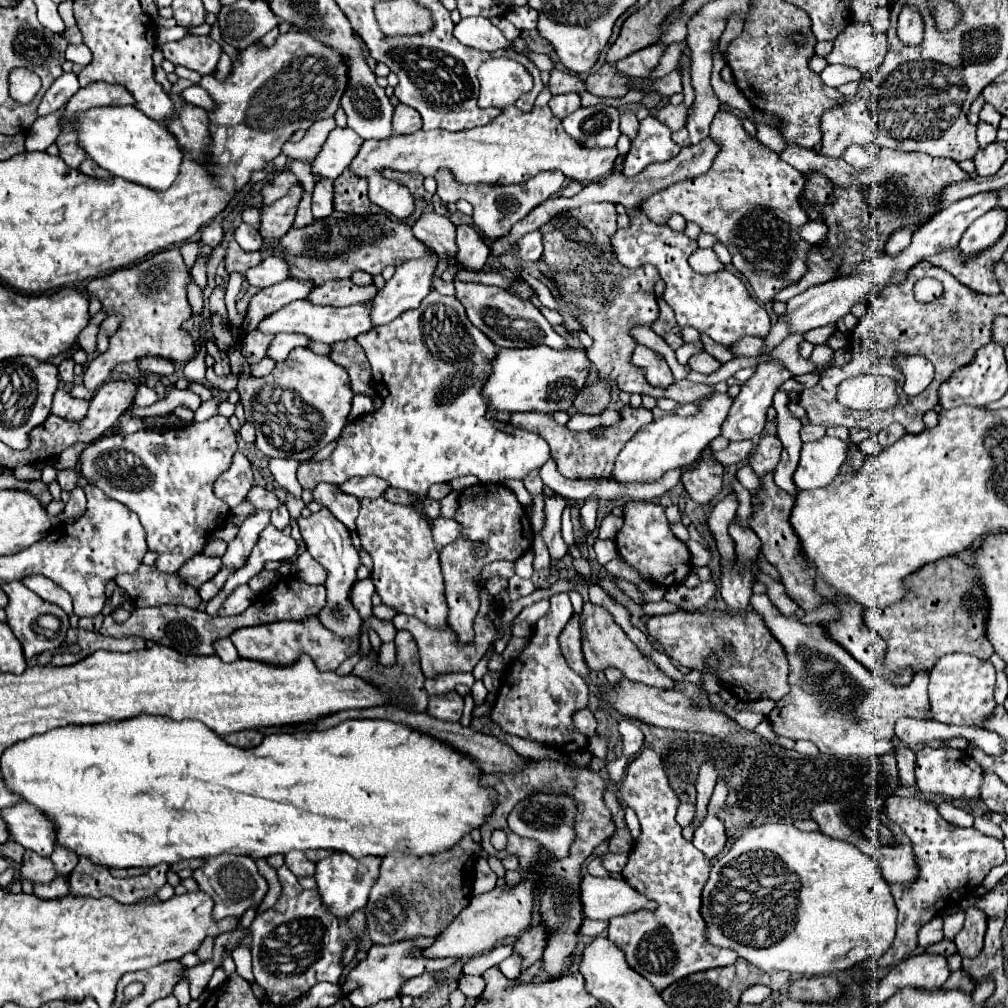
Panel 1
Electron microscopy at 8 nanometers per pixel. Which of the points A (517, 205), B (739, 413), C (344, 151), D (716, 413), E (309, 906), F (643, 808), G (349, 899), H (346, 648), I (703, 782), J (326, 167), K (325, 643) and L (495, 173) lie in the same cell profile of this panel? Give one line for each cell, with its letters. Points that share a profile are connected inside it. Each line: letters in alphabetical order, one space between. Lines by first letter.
A
B
C J
D
E
F
G
H K
I
L

